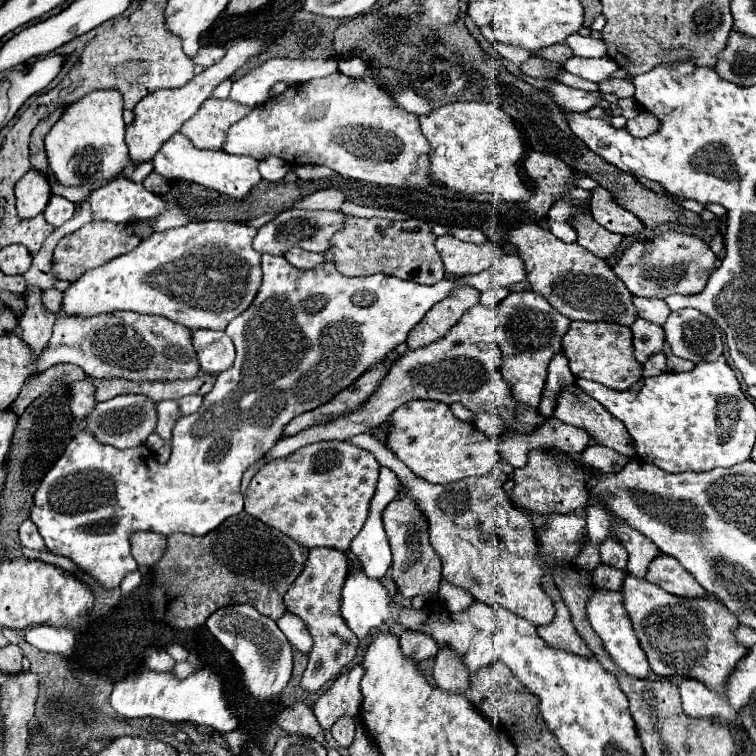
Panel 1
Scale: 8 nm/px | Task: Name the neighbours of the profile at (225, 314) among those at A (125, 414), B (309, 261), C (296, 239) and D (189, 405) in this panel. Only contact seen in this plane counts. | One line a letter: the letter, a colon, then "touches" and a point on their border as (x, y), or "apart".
A: apart
B: apart
C: touches (253, 247)
D: apart

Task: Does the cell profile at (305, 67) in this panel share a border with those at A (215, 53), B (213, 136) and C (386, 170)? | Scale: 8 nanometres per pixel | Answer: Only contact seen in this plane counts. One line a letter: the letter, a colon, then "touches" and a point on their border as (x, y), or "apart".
A: apart
B: touches (240, 103)
C: touches (313, 79)

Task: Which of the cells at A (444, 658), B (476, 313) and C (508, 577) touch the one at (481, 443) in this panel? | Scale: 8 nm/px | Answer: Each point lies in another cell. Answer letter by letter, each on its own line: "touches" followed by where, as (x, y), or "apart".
A: apart
B: touches (416, 399)
C: touches (432, 482)

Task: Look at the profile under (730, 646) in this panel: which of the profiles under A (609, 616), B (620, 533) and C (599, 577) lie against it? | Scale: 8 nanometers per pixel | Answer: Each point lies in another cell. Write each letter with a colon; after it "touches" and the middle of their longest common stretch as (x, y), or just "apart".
A: touches (634, 630)
B: touches (634, 575)
C: touches (622, 581)

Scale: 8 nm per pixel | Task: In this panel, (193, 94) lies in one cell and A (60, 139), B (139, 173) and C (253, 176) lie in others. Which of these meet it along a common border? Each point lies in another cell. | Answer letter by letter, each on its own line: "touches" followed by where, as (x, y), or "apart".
A: touches (127, 147)
B: touches (142, 161)
C: touches (164, 143)

